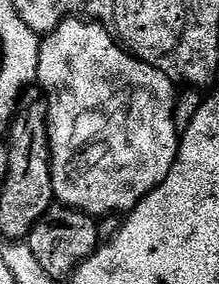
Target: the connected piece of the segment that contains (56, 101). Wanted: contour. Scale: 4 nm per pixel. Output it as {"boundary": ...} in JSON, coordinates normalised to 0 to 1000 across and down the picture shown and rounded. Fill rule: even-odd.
{"boundary":[[[320,67],[292,74],[265,102],[219,120],[192,141],[187,190],[178,194],[178,250],[164,296],[205,324],[201,352],[215,359],[205,426],[224,440],[224,585],[233,588],[233,630],[242,634],[242,690],[301,736],[352,736],[365,750],[397,750],[429,771],[466,771],[493,750],[584,754],[612,736],[676,680],[708,673],[763,630],[781,588],[808,556],[808,514],[817,507],[817,461],[790,430],[799,380],[799,303],[744,250],[689,236],[667,215],[612,201],[584,173],[557,165],[534,134],[475,88],[402,67]]]}

